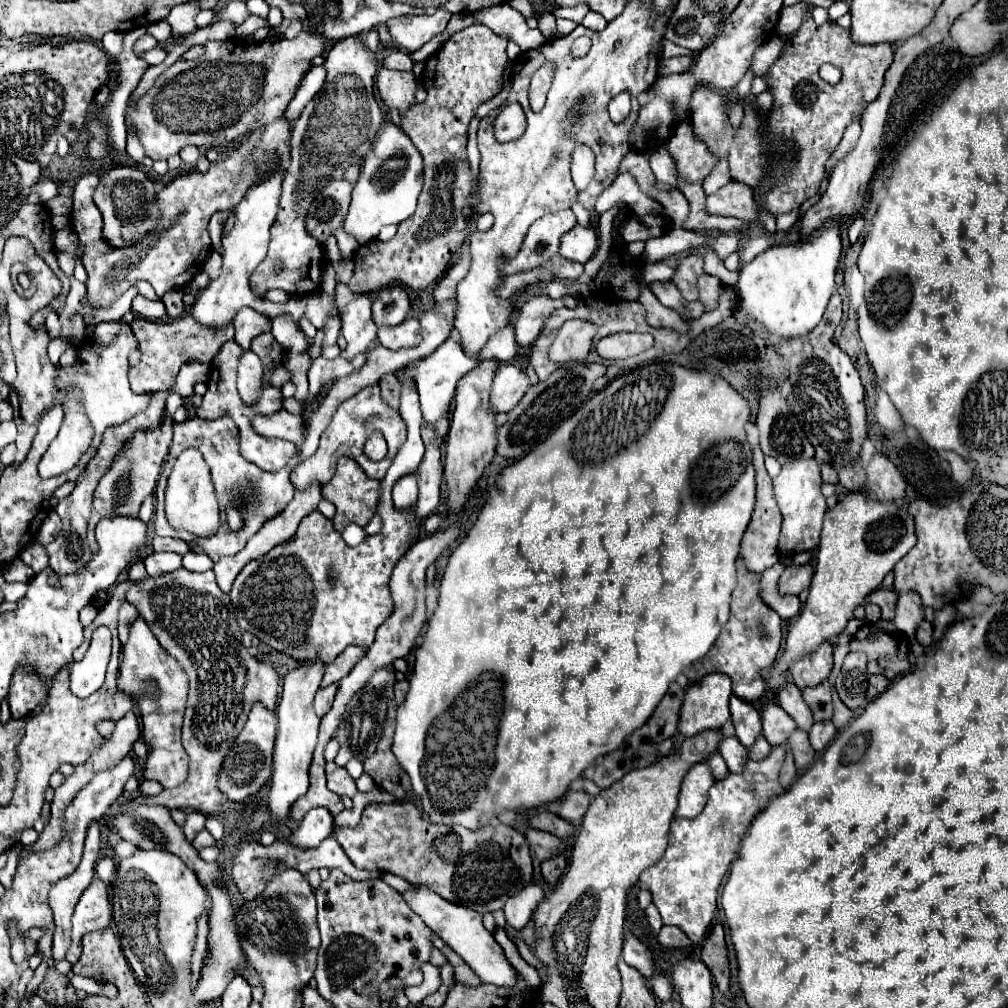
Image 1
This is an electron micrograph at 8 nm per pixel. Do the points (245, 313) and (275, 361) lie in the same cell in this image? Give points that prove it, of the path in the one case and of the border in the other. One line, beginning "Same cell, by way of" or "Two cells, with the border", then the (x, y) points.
Two cells, with the border (250, 349), (251, 341), (256, 336), (259, 336), (260, 334), (266, 332), (271, 332)

